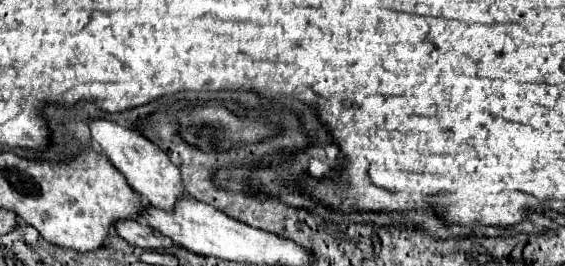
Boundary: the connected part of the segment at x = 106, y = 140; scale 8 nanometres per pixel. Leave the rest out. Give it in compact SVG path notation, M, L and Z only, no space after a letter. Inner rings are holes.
M89 119L87 123L91 129L93 143L97 143L103 149L103 153L109 157L109 161L115 165L115 169L125 175L129 187L141 193L141 197L147 199L153 207L169 209L175 205L179 195L185 195L185 187L181 185L181 175L177 167L155 143L145 139L139 131L121 127L119 123L109 119Z

